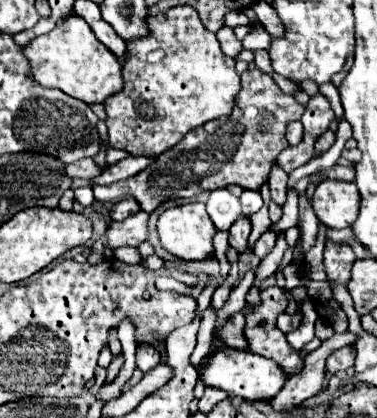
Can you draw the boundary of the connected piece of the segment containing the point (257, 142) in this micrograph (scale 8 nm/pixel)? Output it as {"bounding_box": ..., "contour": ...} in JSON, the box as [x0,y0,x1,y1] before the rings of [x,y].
{"bounding_box":[92,68,306,212],"contour":[[[258,68],[246,70],[242,74],[242,90],[230,116],[190,130],[176,146],[156,158],[162,160],[162,164],[154,162],[140,174],[110,186],[92,186],[94,198],[102,202],[132,196],[142,210],[154,212],[166,200],[174,200],[178,196],[190,198],[200,194],[200,190],[214,191],[230,184],[238,184],[244,190],[258,190],[270,174],[276,156],[288,148],[288,140],[284,136],[286,126],[300,120],[304,110],[306,106],[298,104],[294,96],[284,94],[268,74],[262,74]]]}

